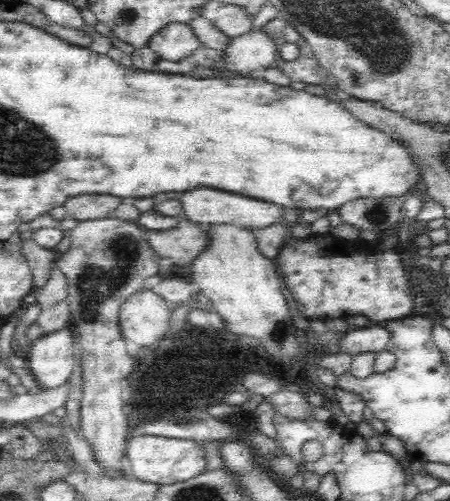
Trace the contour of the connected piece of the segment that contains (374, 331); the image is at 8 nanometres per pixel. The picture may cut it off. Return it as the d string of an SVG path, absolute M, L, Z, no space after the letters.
M362 328L348 332L338 339L339 348L335 352L348 352L353 358L360 352L379 353L387 349L391 338L392 333L387 328Z

